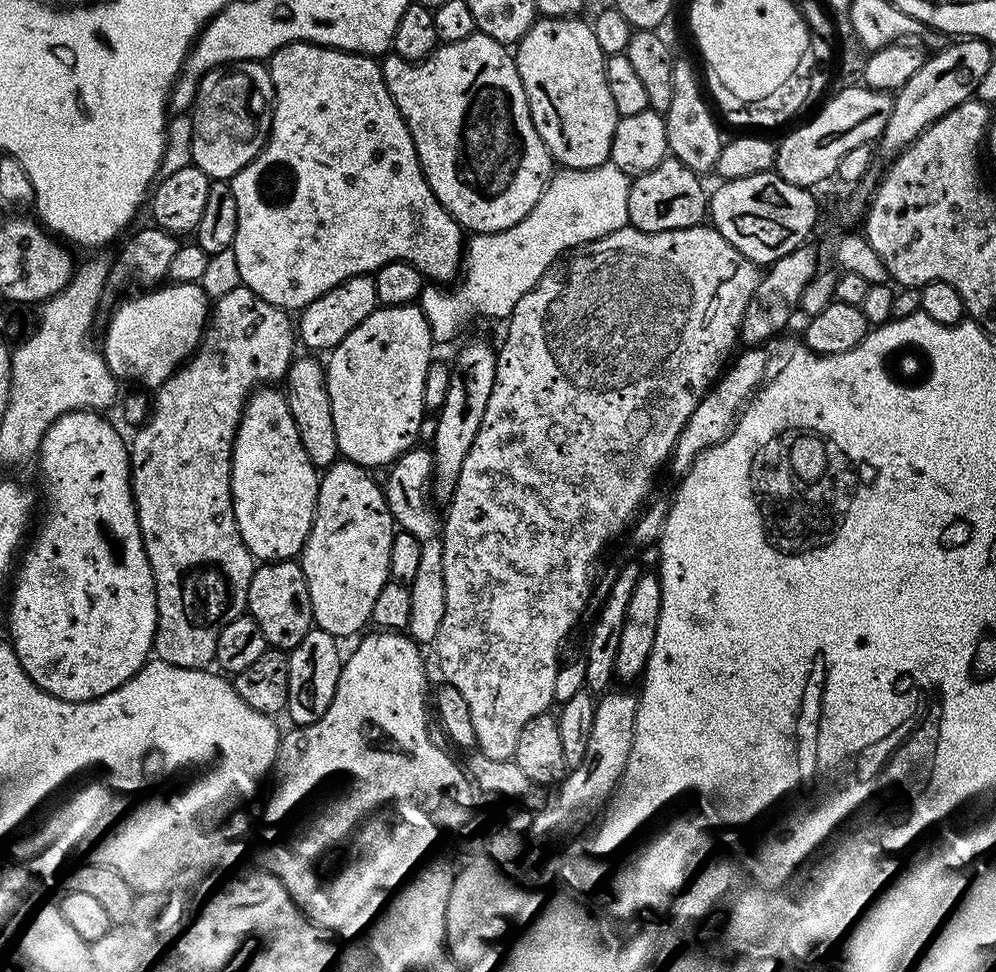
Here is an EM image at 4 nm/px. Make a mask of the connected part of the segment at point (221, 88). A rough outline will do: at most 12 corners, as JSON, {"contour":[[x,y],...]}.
{"contour":[[267,63],[198,81],[192,163],[231,181],[264,149],[276,91]]}

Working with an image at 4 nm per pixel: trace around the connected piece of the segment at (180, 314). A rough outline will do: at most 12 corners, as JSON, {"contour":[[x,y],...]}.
{"contour":[[199,284],[144,290],[112,316],[117,381],[155,390],[195,353],[210,315]]}

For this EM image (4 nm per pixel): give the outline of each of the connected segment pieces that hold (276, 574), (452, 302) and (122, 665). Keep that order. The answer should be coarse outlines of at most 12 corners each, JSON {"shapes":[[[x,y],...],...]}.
{"shapes":[[[295,559],[253,571],[247,615],[269,648],[290,650],[314,627]],[[611,162],[553,171],[534,210],[467,241],[453,292],[425,283],[432,338],[511,316],[563,257],[629,227]],[[67,412],[7,639],[75,704],[148,663],[156,576],[130,448]]]}

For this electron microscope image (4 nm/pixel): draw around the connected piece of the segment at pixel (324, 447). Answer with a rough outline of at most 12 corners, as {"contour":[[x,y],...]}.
{"contour":[[323,363],[286,377],[302,450],[317,470],[341,459]]}

